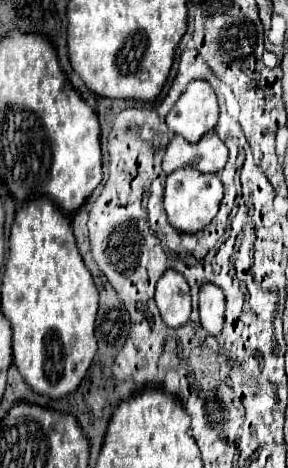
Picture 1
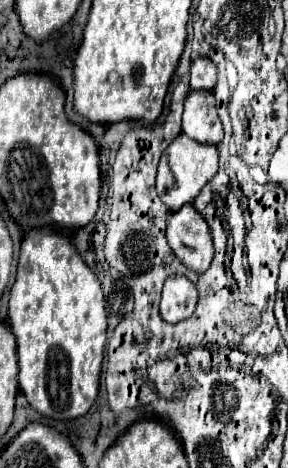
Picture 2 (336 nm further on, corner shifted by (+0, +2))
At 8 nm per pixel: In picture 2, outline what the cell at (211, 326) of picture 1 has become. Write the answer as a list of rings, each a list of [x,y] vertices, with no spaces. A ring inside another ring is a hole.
[[[186,204],[186,208],[170,214],[166,238],[172,252],[186,268],[196,272],[208,270],[214,258],[212,236],[206,220],[194,210],[192,204]]]

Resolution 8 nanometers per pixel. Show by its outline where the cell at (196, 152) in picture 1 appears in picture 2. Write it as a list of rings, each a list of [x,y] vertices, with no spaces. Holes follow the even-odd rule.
[[[190,92],[184,102],[182,132],[204,144],[220,144],[224,128],[212,92]]]

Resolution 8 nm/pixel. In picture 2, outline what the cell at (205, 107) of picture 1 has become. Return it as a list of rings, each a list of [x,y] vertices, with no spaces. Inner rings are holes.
[[[196,56],[190,70],[190,88],[192,90],[212,90],[216,86],[216,64],[206,56]]]

